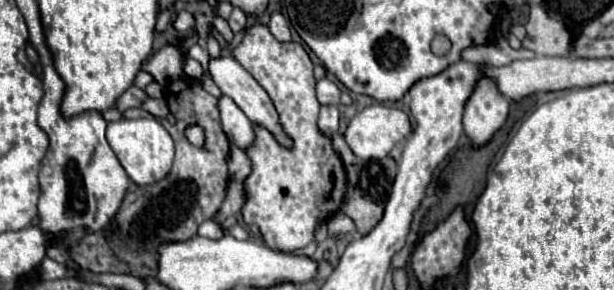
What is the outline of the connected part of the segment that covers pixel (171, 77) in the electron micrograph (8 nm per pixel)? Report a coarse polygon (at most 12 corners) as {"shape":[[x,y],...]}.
{"shape":[[165,45],[141,65],[161,87],[185,77],[181,47]]}

